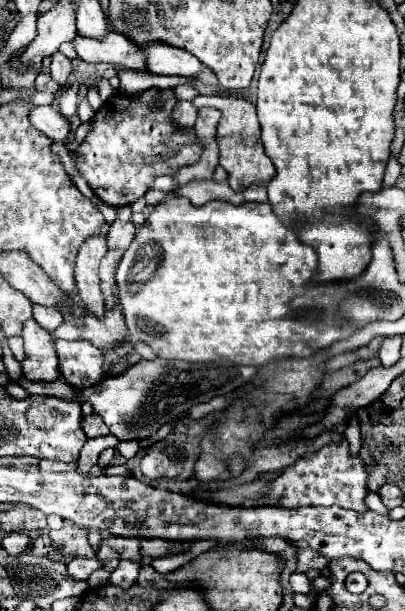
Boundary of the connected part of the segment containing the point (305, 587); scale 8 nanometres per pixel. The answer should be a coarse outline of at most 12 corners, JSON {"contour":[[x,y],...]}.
{"contour":[[305,573],[291,575],[295,593],[311,593],[311,581]]}

